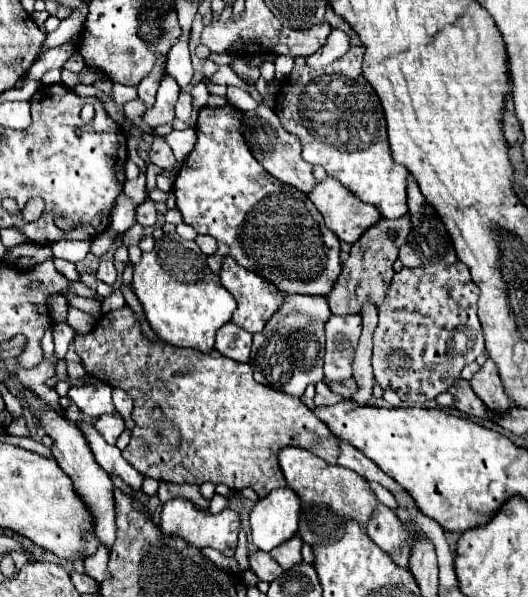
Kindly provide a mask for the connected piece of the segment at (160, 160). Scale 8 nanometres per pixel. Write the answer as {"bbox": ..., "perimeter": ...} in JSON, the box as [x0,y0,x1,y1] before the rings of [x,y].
{"bbox":[149,135,177,169],"perimeter":[[[155,135],[153,143],[151,143],[149,157],[151,157],[151,163],[155,163],[161,169],[173,169],[175,163],[177,163],[175,155],[173,155],[169,143],[167,143],[167,139],[161,137],[161,135]]]}

